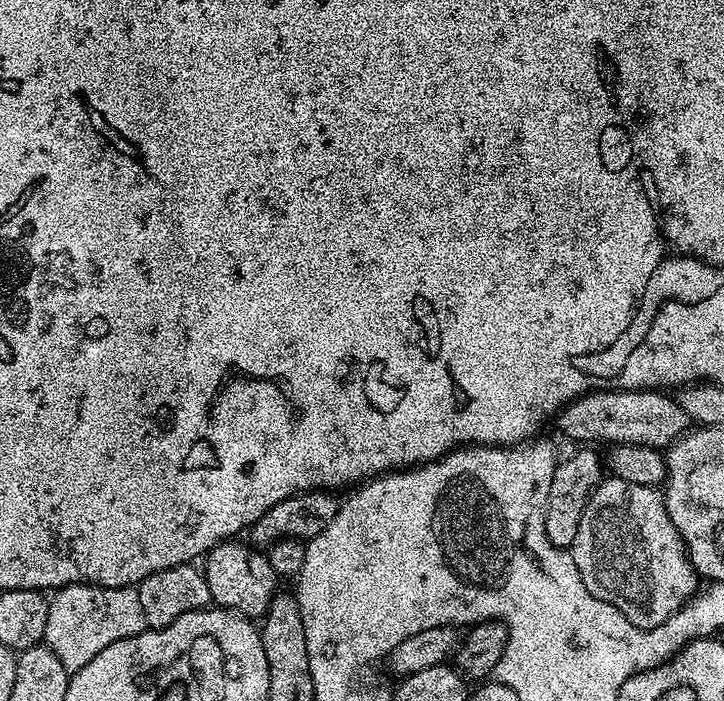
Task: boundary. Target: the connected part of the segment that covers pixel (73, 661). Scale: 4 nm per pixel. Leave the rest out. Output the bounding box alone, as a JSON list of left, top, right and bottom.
[42,584,146,674]

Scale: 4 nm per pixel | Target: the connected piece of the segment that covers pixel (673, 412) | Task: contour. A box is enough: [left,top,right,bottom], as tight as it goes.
[554,390,690,450]

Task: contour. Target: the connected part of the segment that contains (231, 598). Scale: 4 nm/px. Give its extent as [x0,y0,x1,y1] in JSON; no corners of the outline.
[202,539,278,618]

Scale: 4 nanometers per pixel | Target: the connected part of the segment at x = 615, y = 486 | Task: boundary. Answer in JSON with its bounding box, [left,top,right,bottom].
[570,478,698,628]

